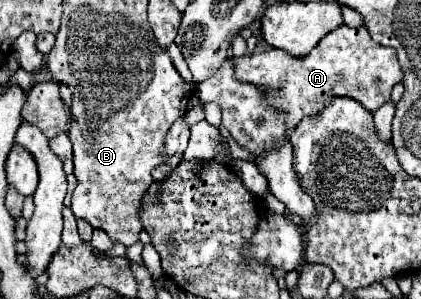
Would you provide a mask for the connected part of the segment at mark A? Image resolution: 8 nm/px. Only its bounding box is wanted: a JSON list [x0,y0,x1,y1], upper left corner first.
[232,25,402,129]

